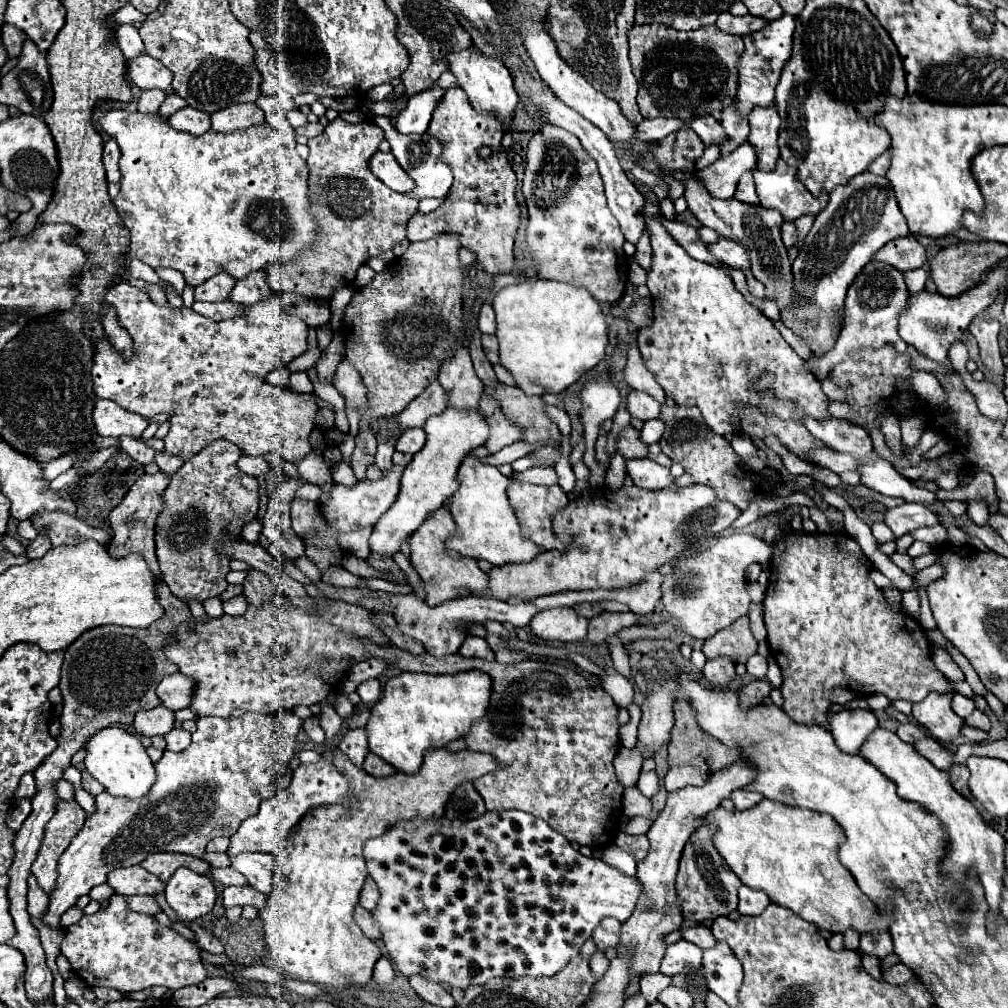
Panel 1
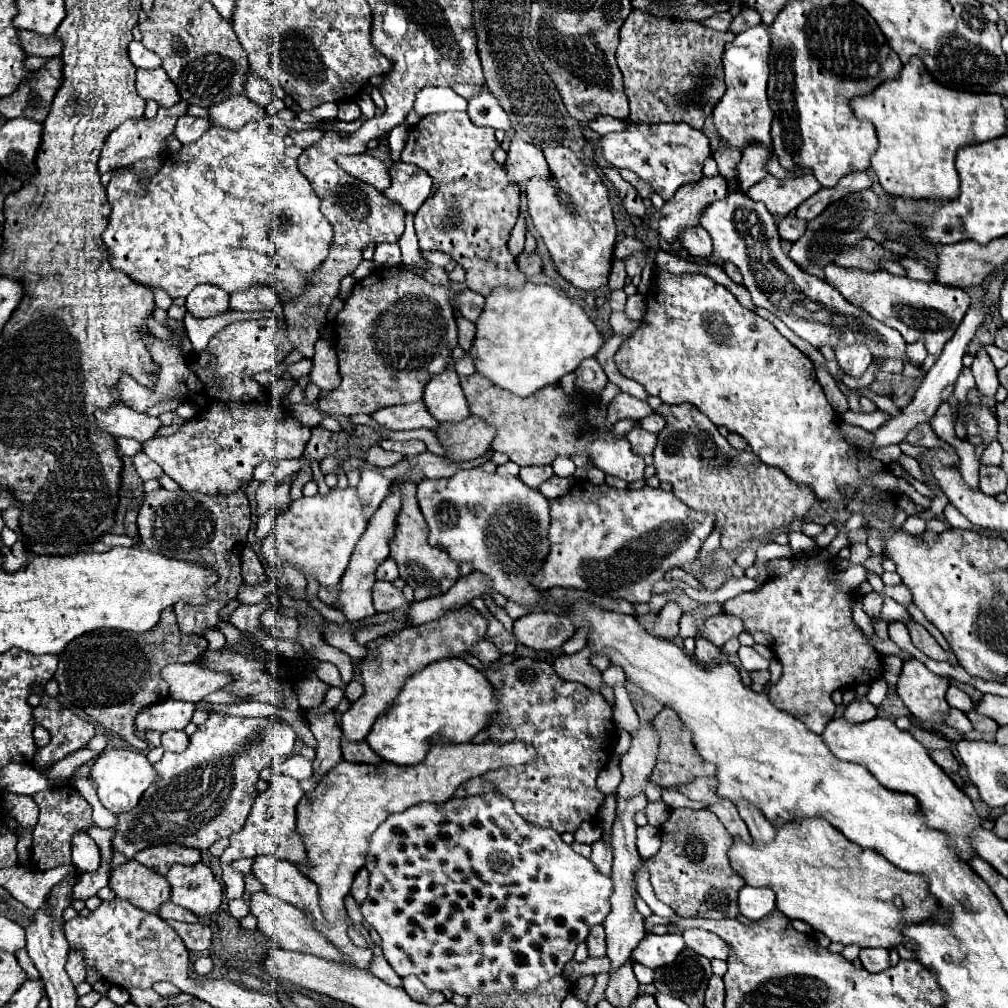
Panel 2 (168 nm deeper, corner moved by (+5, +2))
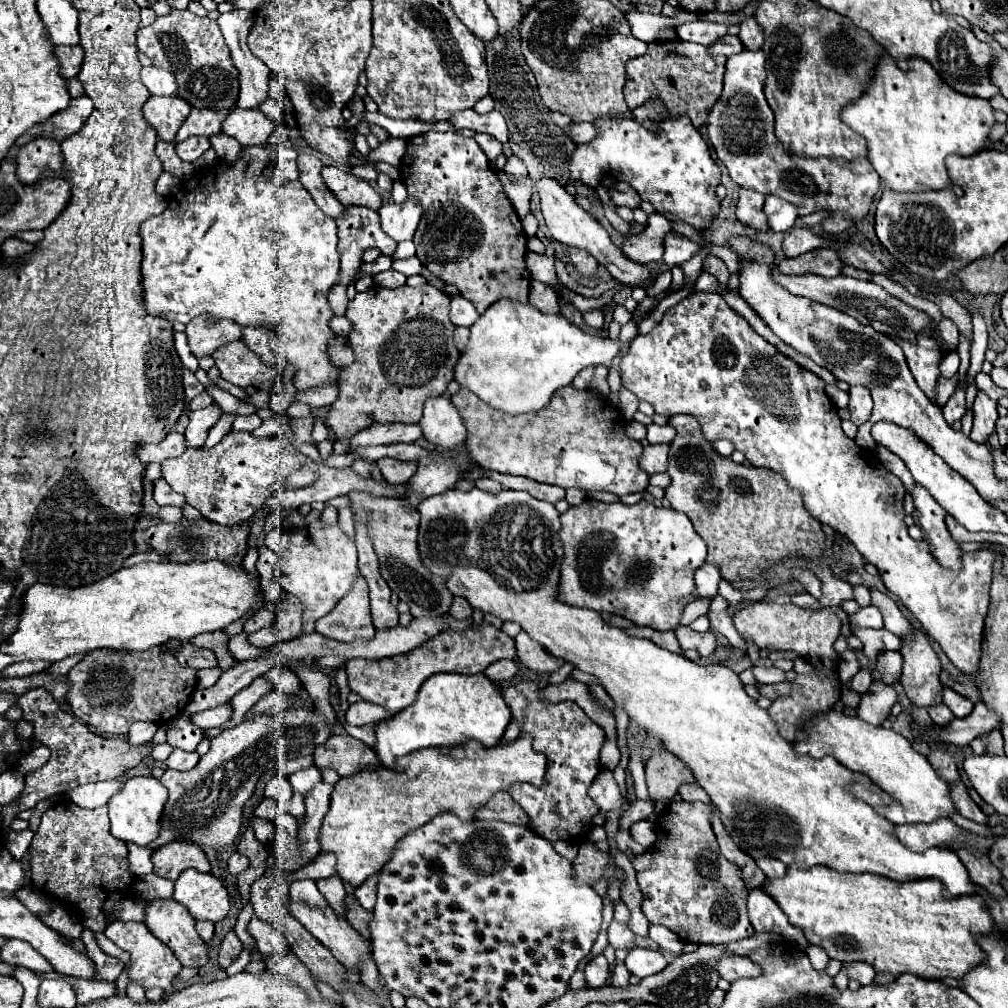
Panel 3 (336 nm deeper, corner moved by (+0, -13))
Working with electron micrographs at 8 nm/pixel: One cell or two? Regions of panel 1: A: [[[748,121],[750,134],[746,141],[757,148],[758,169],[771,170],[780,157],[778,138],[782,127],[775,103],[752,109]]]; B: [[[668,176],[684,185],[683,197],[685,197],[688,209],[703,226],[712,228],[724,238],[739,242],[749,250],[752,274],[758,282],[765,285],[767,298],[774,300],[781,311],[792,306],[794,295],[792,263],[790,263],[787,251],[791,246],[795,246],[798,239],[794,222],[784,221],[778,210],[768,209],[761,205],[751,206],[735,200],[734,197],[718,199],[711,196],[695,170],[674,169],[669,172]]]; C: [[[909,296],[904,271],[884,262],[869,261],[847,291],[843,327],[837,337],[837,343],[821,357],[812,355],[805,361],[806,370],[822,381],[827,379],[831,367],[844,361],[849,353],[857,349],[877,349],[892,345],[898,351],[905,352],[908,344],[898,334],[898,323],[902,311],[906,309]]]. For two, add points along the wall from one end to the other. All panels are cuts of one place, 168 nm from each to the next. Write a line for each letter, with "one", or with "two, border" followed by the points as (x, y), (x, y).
A: one
B: two, border (784, 221), (780, 225), (779, 233), (781, 241), (787, 249)
C: one

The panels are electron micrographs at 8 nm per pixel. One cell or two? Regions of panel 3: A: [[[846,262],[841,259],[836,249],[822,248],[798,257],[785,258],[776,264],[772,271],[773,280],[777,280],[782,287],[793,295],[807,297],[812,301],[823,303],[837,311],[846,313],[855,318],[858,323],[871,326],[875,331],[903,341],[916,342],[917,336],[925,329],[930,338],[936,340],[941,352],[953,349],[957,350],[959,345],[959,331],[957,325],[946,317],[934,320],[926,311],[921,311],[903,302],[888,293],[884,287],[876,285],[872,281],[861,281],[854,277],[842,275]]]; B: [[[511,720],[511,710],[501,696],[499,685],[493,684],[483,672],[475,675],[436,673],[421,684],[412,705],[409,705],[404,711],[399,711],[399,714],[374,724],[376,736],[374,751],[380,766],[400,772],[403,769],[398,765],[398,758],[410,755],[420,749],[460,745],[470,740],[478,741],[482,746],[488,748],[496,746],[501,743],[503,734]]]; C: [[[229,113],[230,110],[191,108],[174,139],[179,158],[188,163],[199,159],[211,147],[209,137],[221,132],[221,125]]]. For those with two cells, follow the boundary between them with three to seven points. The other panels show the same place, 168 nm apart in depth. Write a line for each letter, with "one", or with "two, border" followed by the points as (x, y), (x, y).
A: two, border (775, 268), (782, 274), (812, 273), (826, 277), (835, 277), (841, 274)
B: one
C: two, border (208, 138), (202, 135), (191, 135), (176, 143)

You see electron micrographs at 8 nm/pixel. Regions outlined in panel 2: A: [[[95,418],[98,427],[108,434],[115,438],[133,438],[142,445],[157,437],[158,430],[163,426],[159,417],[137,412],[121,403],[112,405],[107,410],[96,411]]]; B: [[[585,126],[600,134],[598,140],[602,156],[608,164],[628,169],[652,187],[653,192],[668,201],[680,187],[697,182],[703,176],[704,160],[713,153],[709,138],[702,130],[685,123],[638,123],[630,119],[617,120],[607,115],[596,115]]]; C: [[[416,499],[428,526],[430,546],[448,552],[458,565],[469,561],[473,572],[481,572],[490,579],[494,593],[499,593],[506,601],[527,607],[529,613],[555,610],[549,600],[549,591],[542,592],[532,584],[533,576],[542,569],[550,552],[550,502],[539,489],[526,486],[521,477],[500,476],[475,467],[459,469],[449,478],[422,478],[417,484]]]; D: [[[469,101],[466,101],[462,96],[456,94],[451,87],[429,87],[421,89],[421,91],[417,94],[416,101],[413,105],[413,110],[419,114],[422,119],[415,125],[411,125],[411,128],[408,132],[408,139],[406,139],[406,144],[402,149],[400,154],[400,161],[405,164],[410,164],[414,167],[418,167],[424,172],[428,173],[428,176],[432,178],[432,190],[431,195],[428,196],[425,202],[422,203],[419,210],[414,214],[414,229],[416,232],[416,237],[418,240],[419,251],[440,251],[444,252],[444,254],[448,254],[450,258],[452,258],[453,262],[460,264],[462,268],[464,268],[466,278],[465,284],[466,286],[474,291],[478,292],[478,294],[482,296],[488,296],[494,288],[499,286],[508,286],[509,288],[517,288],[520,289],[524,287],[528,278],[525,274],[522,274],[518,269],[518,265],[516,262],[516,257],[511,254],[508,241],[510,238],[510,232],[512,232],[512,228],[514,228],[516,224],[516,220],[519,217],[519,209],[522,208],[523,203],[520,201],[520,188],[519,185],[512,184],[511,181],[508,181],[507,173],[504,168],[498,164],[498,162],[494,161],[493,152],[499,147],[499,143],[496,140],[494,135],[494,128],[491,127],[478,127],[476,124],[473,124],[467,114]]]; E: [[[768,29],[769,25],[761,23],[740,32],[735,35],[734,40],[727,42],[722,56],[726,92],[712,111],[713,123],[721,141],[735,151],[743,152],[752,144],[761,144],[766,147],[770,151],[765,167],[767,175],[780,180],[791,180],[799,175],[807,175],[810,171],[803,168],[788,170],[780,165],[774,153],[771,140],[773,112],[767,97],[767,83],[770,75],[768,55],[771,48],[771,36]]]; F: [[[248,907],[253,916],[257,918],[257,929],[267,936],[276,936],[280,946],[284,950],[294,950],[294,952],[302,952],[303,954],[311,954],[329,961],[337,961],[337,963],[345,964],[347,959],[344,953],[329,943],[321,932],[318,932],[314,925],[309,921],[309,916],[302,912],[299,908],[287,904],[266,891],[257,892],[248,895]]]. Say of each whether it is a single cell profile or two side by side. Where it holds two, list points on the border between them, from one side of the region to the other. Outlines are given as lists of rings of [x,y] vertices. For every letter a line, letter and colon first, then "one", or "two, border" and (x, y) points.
A: one
B: two, border (625, 121), (624, 127), (620, 131), (611, 131), (600, 136)
C: one
D: two, border (466, 111), (448, 110), (431, 113), (422, 117)
E: one
F: one

